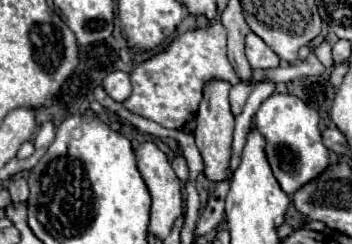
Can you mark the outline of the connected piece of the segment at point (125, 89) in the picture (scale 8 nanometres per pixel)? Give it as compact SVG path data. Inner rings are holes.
M112 71L104 77L102 81L104 91L118 103L122 103L124 99L128 99L128 95L132 93L132 85L130 85L130 75L124 71Z

